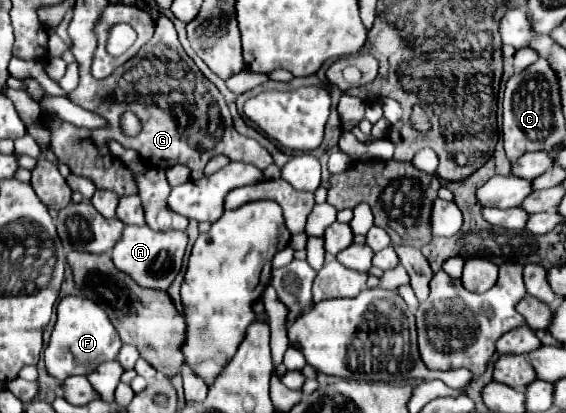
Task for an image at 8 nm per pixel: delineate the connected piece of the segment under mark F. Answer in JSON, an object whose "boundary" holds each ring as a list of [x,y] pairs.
{"boundary":[[[67,296],[57,306],[57,322],[53,326],[51,340],[43,356],[47,372],[63,382],[67,376],[73,374],[85,376],[87,372],[93,372],[101,362],[115,360],[119,348],[121,348],[119,334],[113,328],[107,314],[103,312],[103,308],[99,308],[99,304],[95,304],[89,298]]]}

